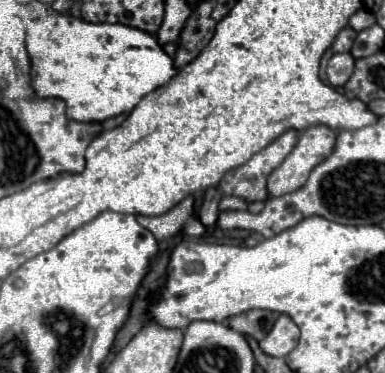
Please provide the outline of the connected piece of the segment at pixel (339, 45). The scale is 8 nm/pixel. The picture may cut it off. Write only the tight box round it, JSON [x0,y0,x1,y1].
[331,26,357,52]

